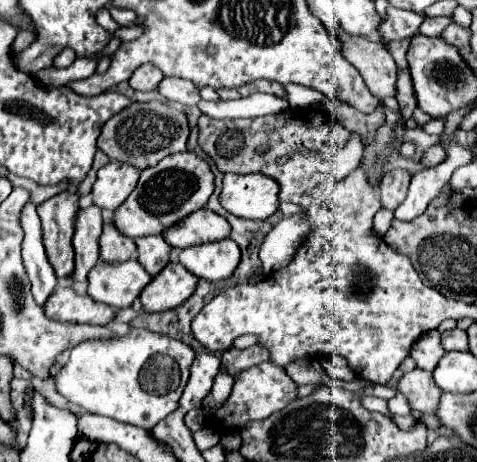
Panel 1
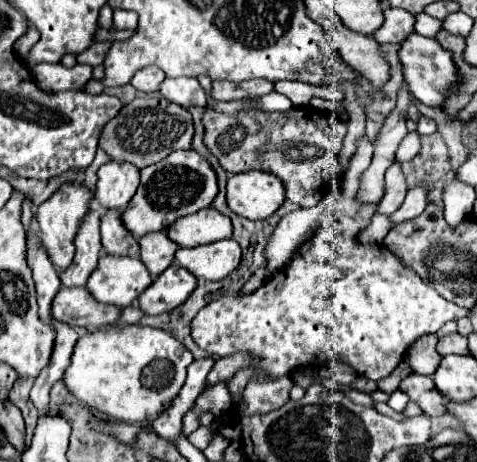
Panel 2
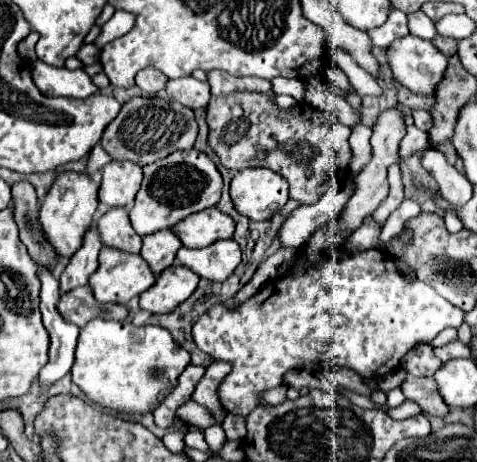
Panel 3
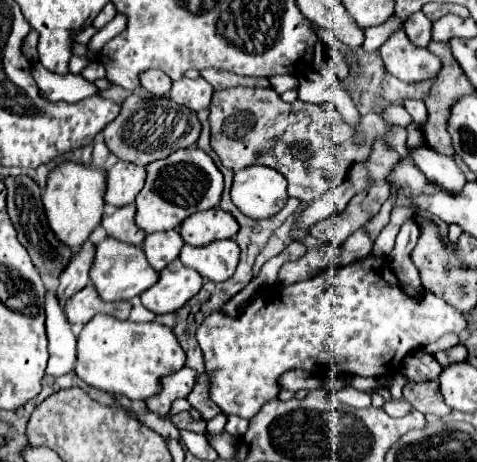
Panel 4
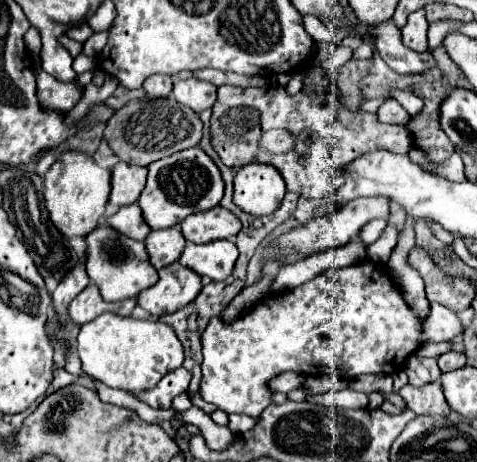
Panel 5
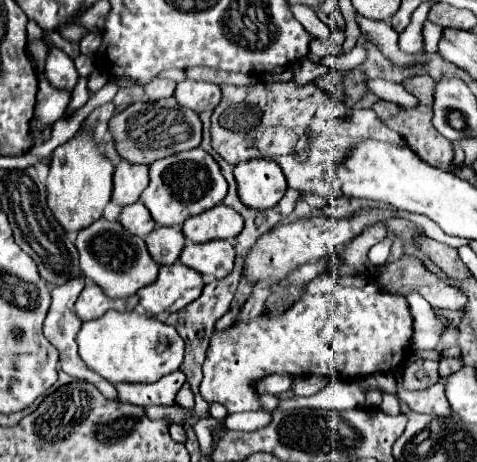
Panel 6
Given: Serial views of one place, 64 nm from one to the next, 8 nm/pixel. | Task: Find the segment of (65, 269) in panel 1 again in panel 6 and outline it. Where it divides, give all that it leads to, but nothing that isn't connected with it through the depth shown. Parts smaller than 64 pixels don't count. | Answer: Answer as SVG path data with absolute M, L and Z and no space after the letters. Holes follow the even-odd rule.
M84 128L66 144L54 150L46 178L48 208L52 210L60 226L66 228L66 232L80 232L102 216L104 206L110 202L112 194L112 174L114 166L102 156L98 144Z

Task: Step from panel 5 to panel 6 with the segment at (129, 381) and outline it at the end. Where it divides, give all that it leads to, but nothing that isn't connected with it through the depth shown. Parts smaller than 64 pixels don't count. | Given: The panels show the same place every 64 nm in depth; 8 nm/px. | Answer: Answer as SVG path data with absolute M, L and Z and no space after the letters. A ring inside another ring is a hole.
M108 310L104 316L84 322L76 342L84 364L110 384L152 384L154 380L178 370L185 354L185 344L172 326L136 312L120 314L116 310ZM158 344L166 344L166 348L158 352Z

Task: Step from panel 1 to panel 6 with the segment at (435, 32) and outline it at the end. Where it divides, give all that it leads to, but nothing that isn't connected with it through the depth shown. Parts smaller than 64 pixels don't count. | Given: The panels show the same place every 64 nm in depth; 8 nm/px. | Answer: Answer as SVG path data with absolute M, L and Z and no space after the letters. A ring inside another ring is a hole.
M424 2L416 8L416 12L412 14L412 20L408 24L408 28L400 34L400 48L404 52L424 52L424 36L422 36L422 28L424 28L424 20L426 14L430 10L430 4Z

